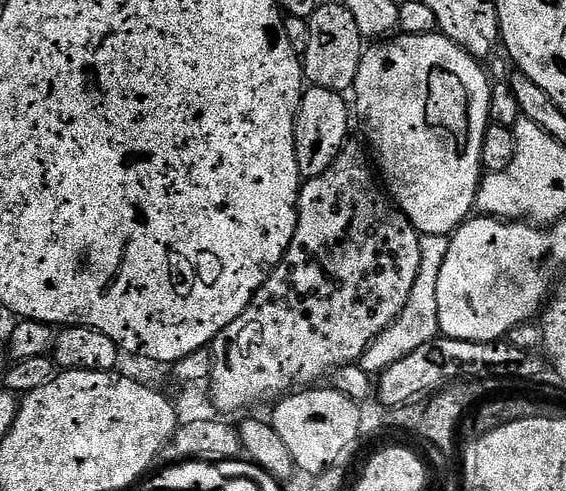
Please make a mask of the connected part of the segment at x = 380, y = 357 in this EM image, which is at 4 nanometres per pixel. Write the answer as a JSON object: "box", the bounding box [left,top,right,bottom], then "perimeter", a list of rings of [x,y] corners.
{"box":[360,235,449,377],"perimeter":[[[422,235],[420,241],[420,273],[416,273],[416,285],[412,285],[412,293],[408,293],[408,305],[404,305],[404,309],[400,313],[400,317],[396,321],[392,321],[392,325],[388,325],[388,329],[384,329],[384,333],[380,333],[370,343],[370,348],[365,351],[360,360],[360,365],[372,377],[377,377],[382,372],[387,371],[392,365],[396,365],[396,361],[400,361],[403,357],[408,357],[408,353],[416,353],[416,349],[420,349],[420,345],[428,345],[428,341],[439,338],[437,309],[436,309],[436,281],[440,276],[440,265],[444,264],[444,256],[448,254],[449,238],[444,235]]]}

